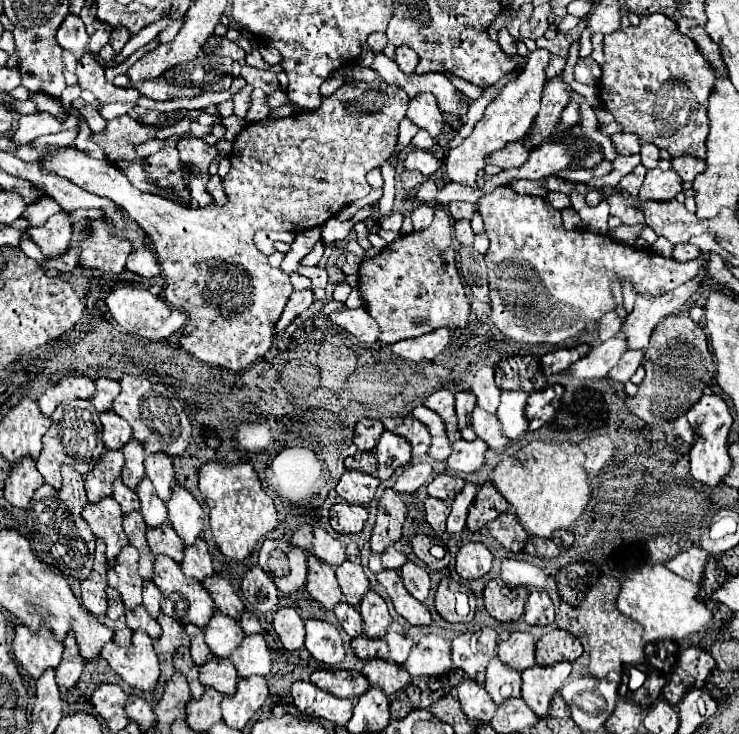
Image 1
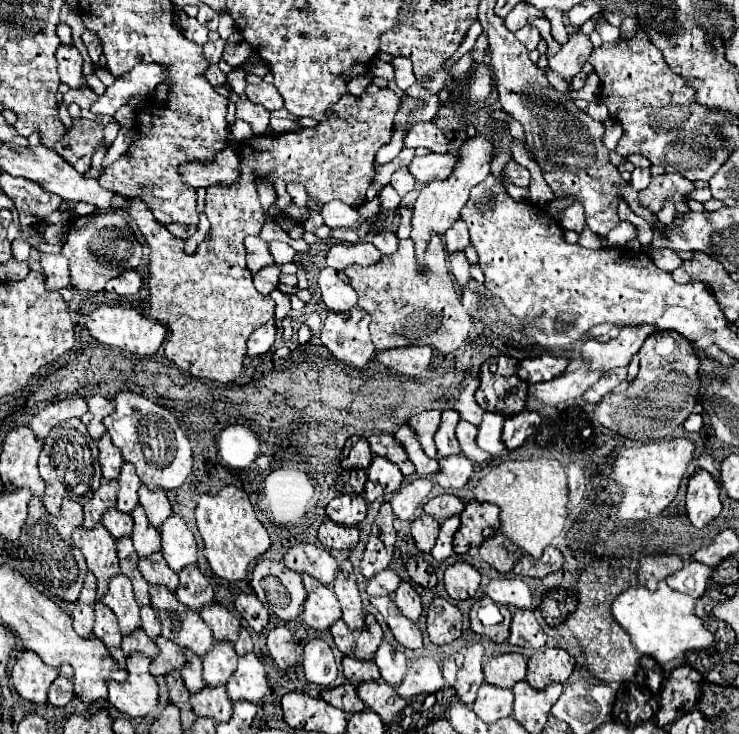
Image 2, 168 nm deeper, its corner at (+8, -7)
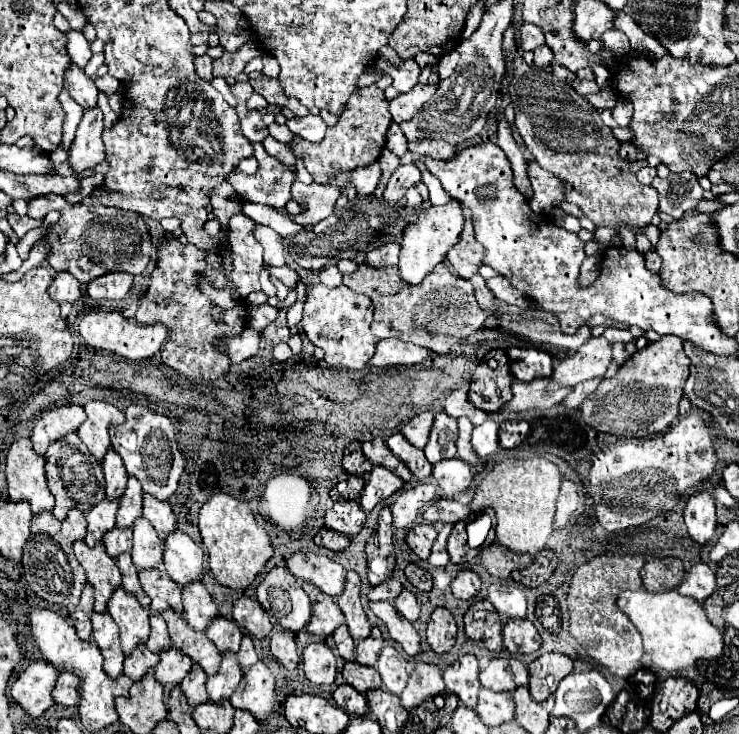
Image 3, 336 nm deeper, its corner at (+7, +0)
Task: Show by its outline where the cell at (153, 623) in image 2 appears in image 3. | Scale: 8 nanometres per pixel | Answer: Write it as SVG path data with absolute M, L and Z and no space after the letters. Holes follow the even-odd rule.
M161 614L151 616L151 636L149 636L145 646L151 652L155 652L155 654L159 654L161 650L171 646L171 640L169 640L169 634L167 634L167 626L165 626L165 620L163 620Z

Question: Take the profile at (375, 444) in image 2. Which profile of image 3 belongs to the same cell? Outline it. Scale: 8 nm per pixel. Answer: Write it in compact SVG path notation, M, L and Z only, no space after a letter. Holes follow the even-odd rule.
M373 438L369 442L363 442L363 454L371 464L387 466L389 470L393 470L405 482L409 482L413 478L413 474L407 470L407 466L401 460L397 460L393 456L393 452L389 452L389 448L385 446L385 442L381 438Z

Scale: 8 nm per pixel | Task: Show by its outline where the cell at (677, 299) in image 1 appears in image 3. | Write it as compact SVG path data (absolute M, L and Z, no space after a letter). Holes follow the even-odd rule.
M603 336L587 340L575 352L571 352L571 356L559 360L553 366L553 374L547 390L571 388L591 378L603 378L611 356L613 356L611 344Z

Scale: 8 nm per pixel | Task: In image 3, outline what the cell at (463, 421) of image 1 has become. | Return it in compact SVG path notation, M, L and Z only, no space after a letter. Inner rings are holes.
M445 412L435 414L435 424L429 434L429 442L423 448L427 460L437 464L447 458L455 458L455 440L457 440L457 420L449 418Z

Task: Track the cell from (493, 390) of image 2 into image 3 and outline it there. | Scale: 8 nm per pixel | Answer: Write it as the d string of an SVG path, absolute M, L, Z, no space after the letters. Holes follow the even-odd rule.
M495 348L491 350L485 360L477 366L473 378L471 378L471 386L469 386L469 402L479 408L485 410L487 414L501 410L509 400L511 400L511 384L513 384L513 376L509 370L509 358L505 354L505 350ZM487 360L497 360L497 368L491 370L487 366Z

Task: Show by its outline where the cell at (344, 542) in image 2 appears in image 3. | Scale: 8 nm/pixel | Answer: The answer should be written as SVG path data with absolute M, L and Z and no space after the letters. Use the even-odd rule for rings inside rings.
M321 528L319 534L313 538L313 542L317 546L323 546L323 548L329 548L333 552L343 552L347 546L349 546L349 538L345 538L343 534L337 534L333 530L327 530L327 528Z

